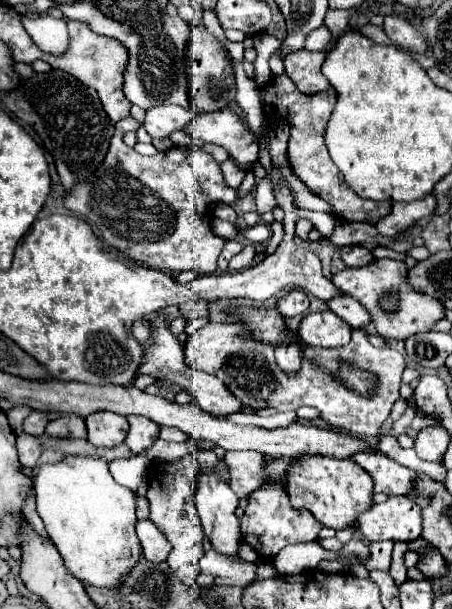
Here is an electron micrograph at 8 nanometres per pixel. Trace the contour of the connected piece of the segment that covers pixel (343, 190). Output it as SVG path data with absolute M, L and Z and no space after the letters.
M286 73L276 75L274 81L262 91L264 105L270 107L270 121L284 121L290 127L290 139L288 139L288 161L294 171L294 175L318 197L328 201L332 205L332 213L344 221L364 221L370 225L376 225L378 219L390 213L392 203L374 203L368 199L362 199L360 195L354 195L354 191L346 185L342 173L334 165L334 161L328 155L328 149L324 145L324 129L332 115L332 107L336 103L336 91L334 87L328 87L322 93L306 95L294 87L290 77Z

